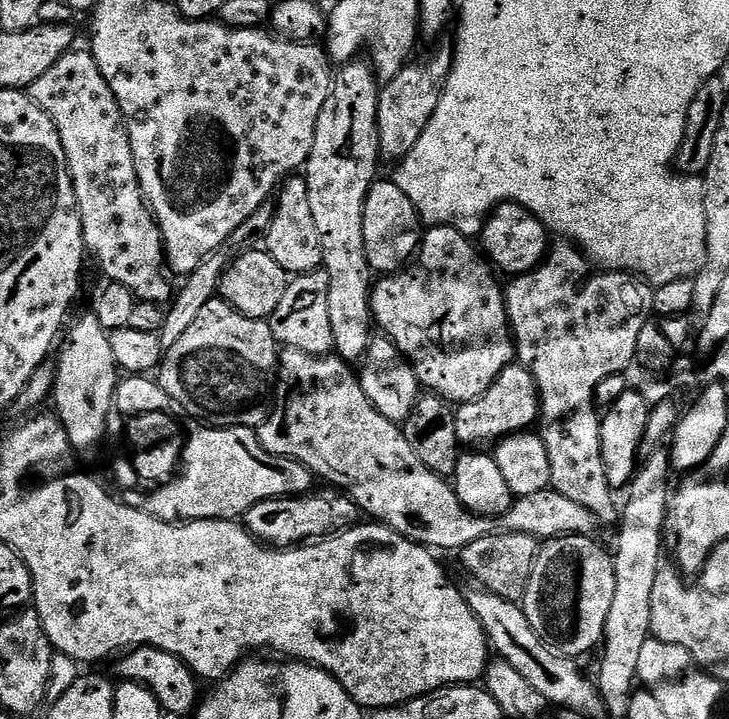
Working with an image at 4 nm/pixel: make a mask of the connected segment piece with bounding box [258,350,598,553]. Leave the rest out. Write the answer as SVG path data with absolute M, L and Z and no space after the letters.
M284 350L278 356L278 371L274 376L274 391L266 408L263 424L259 425L260 444L270 454L288 456L305 464L313 477L329 480L329 485L343 491L350 497L365 517L393 528L407 540L423 544L429 550L445 548L455 553L470 546L470 542L478 542L478 538L491 536L493 532L514 532L535 536L537 541L554 540L557 536L590 536L597 535L598 521L586 506L578 506L566 498L566 494L558 494L549 486L538 490L538 494L521 496L513 499L510 510L503 517L496 519L490 516L478 516L462 506L455 487L445 477L431 472L414 454L404 437L404 429L399 424L390 422L390 418L382 418L378 410L362 394L359 375L339 356L311 356L305 352Z

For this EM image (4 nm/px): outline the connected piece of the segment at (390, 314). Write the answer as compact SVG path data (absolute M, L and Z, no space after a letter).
M429 227L411 263L398 272L381 275L371 289L371 319L375 327L380 327L379 331L408 357L421 385L429 393L456 406L477 400L498 374L502 374L504 367L513 363L516 355L512 330L508 327L504 288L496 281L493 265L472 244L475 243L456 228Z

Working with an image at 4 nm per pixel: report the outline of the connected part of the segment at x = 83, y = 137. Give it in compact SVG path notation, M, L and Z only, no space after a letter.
M73 50L60 56L26 91L56 127L72 176L76 212L80 215L84 246L91 263L93 260L100 267L103 279L126 286L137 301L167 305L173 299L174 284L172 288L164 277L164 239L140 193L124 117L91 51Z

